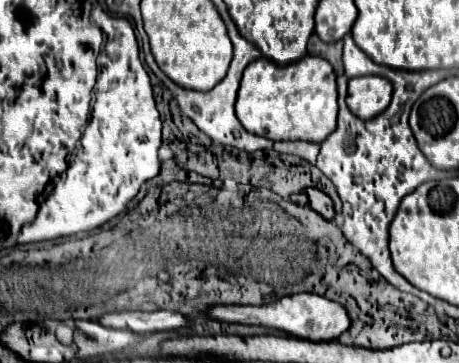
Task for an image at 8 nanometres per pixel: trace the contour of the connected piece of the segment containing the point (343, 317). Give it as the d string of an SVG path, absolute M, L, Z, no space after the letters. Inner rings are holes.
M296 293L280 297L272 303L264 305L218 305L208 309L208 313L220 321L228 323L246 323L246 325L268 325L272 329L286 331L292 337L302 337L308 341L324 341L324 339L338 339L344 331L350 329L350 315L344 305L324 299L312 293Z

